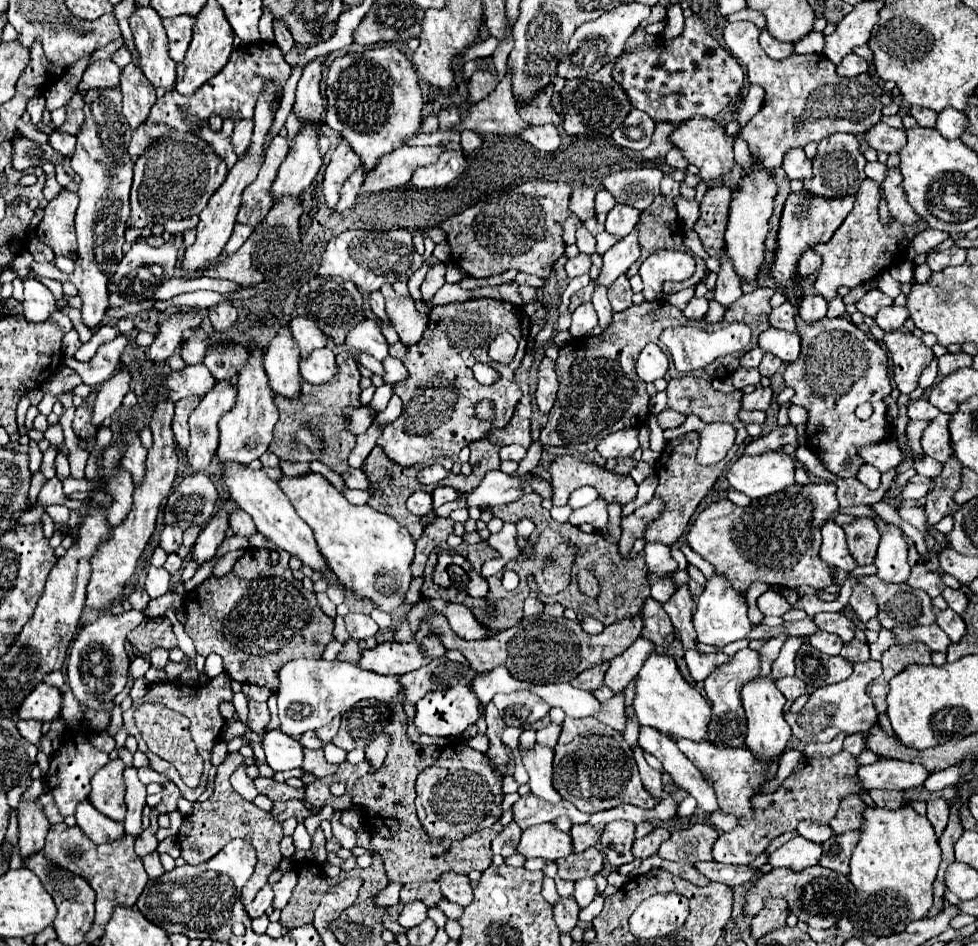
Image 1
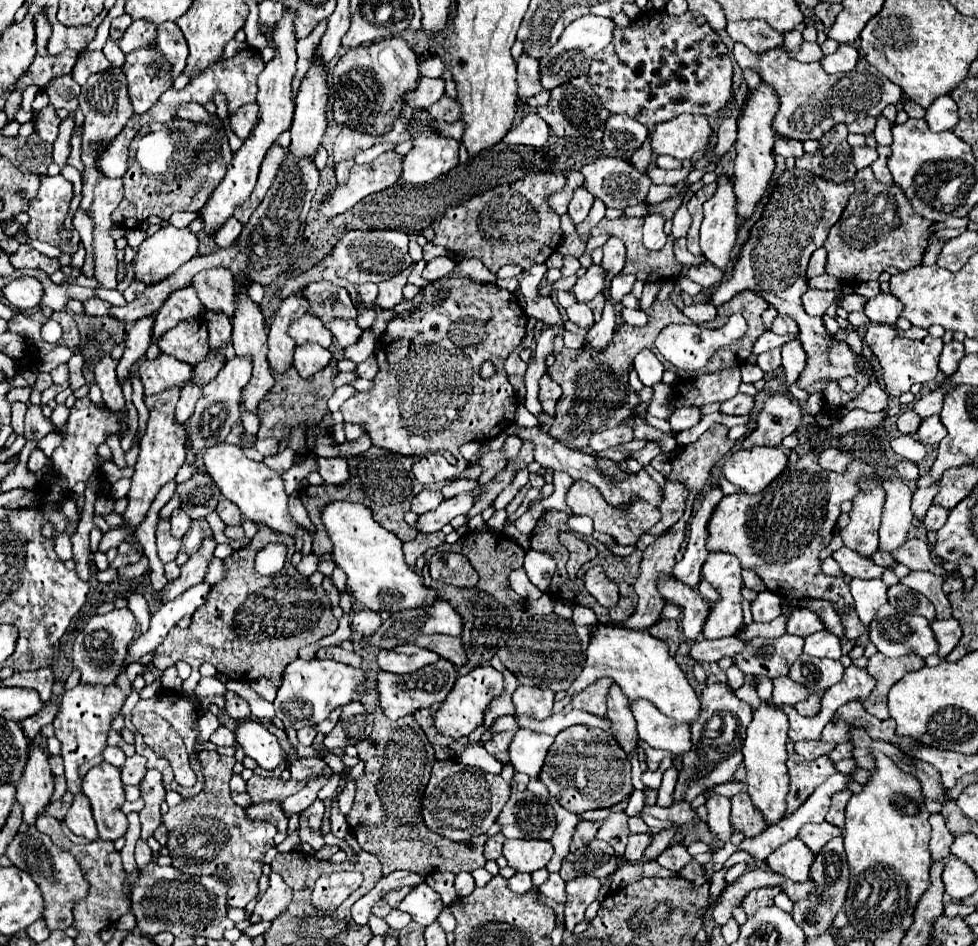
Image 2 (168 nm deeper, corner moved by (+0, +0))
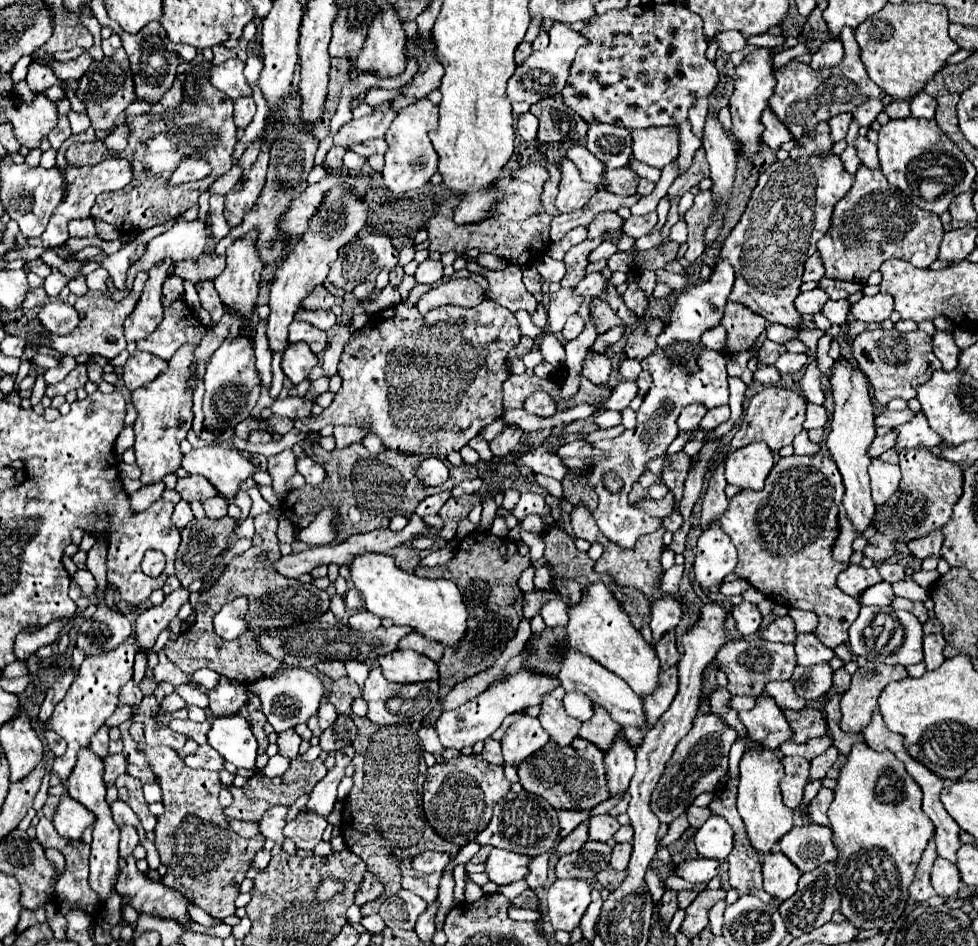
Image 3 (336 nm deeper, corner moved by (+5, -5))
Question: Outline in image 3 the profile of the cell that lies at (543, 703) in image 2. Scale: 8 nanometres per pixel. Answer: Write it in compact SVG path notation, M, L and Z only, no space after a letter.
M557 686L553 692L547 692L543 696L541 712L539 712L537 720L549 732L553 742L557 742L559 746L569 746L571 740L577 736L581 722L567 716L567 712L563 710L563 704L561 704L563 696L565 696L565 690L561 686Z

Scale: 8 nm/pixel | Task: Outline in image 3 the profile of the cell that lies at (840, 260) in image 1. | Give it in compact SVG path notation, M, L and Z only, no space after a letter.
M859 166L851 190L839 200L829 232L819 240L825 278L865 282L885 260L907 260L917 268L929 268L937 260L941 244L941 220L937 214L917 208L899 188L893 188L879 170Z

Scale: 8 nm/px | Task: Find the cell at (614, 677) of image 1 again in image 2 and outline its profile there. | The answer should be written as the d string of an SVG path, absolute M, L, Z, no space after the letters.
M612 685L608 693L608 719L612 721L614 739L628 755L632 755L638 747L638 733L634 717L630 715L630 709L626 709L626 695L618 685Z

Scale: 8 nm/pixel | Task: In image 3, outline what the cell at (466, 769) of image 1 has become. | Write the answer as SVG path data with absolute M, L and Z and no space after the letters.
M459 756L449 760L449 764L439 762L429 768L423 786L423 810L429 824L441 838L457 846L465 846L489 824L495 804L509 790L511 782L507 782L503 766L493 766L481 756Z

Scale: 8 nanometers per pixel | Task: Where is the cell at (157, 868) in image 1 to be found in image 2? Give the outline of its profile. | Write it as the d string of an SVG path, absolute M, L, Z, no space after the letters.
M138 839L138 841L136 841L136 851L134 851L134 855L136 855L138 867L144 867L146 863L150 863L152 851L150 851L150 847L148 847L148 843L146 843L144 839Z

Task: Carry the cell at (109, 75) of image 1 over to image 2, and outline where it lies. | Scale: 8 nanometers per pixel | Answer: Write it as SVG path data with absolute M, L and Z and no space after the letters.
M82 51L82 53L78 55L78 61L76 61L70 77L72 77L78 85L82 85L82 83L86 83L86 79L88 79L92 73L104 71L106 67L110 67L110 63L108 63L108 59L104 57L102 51Z

